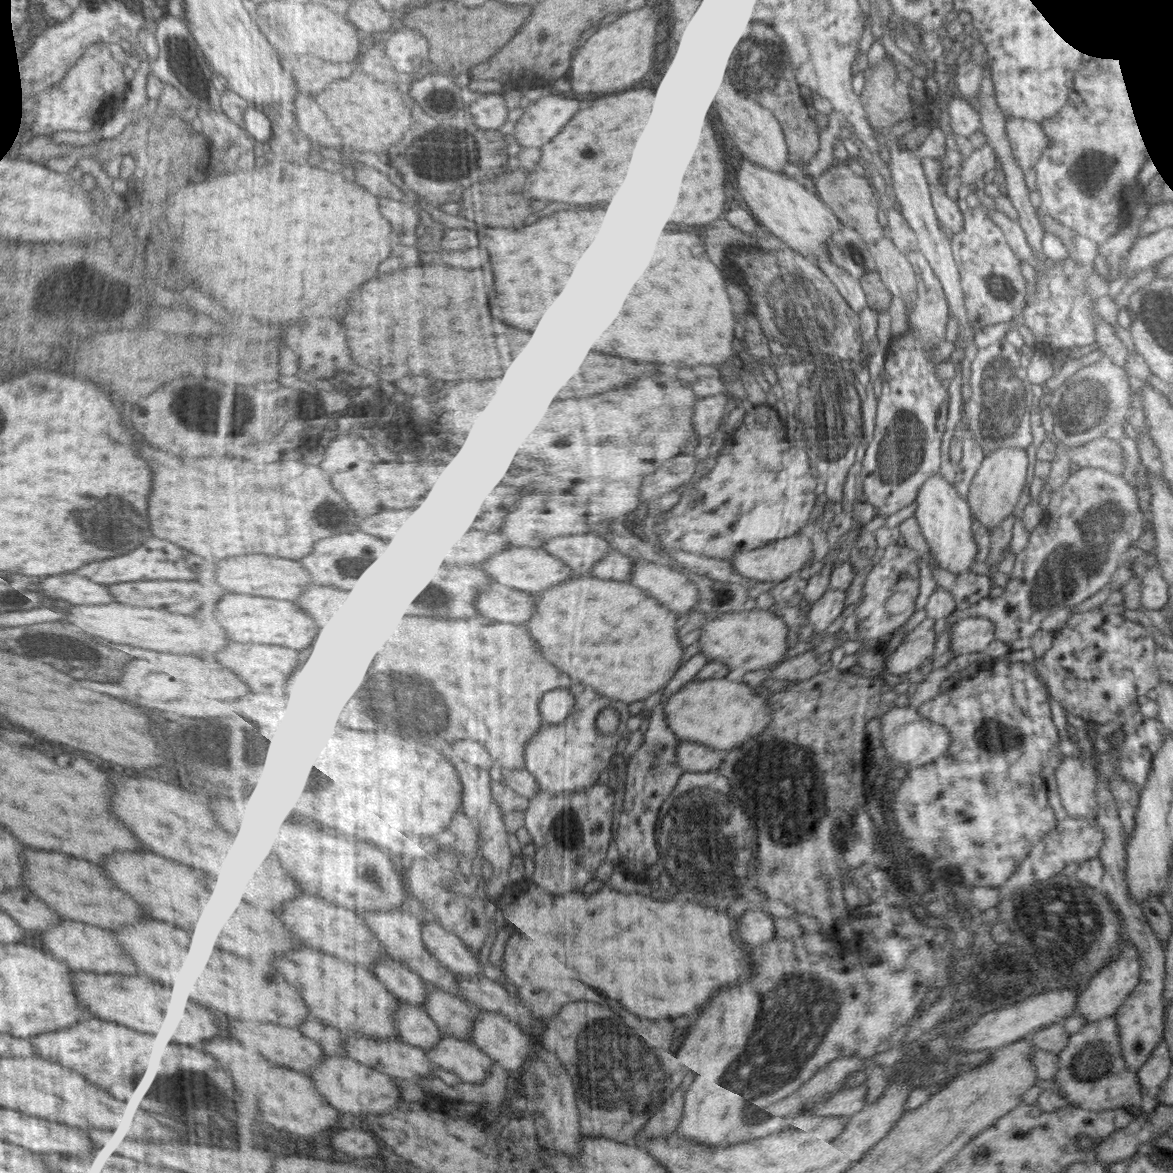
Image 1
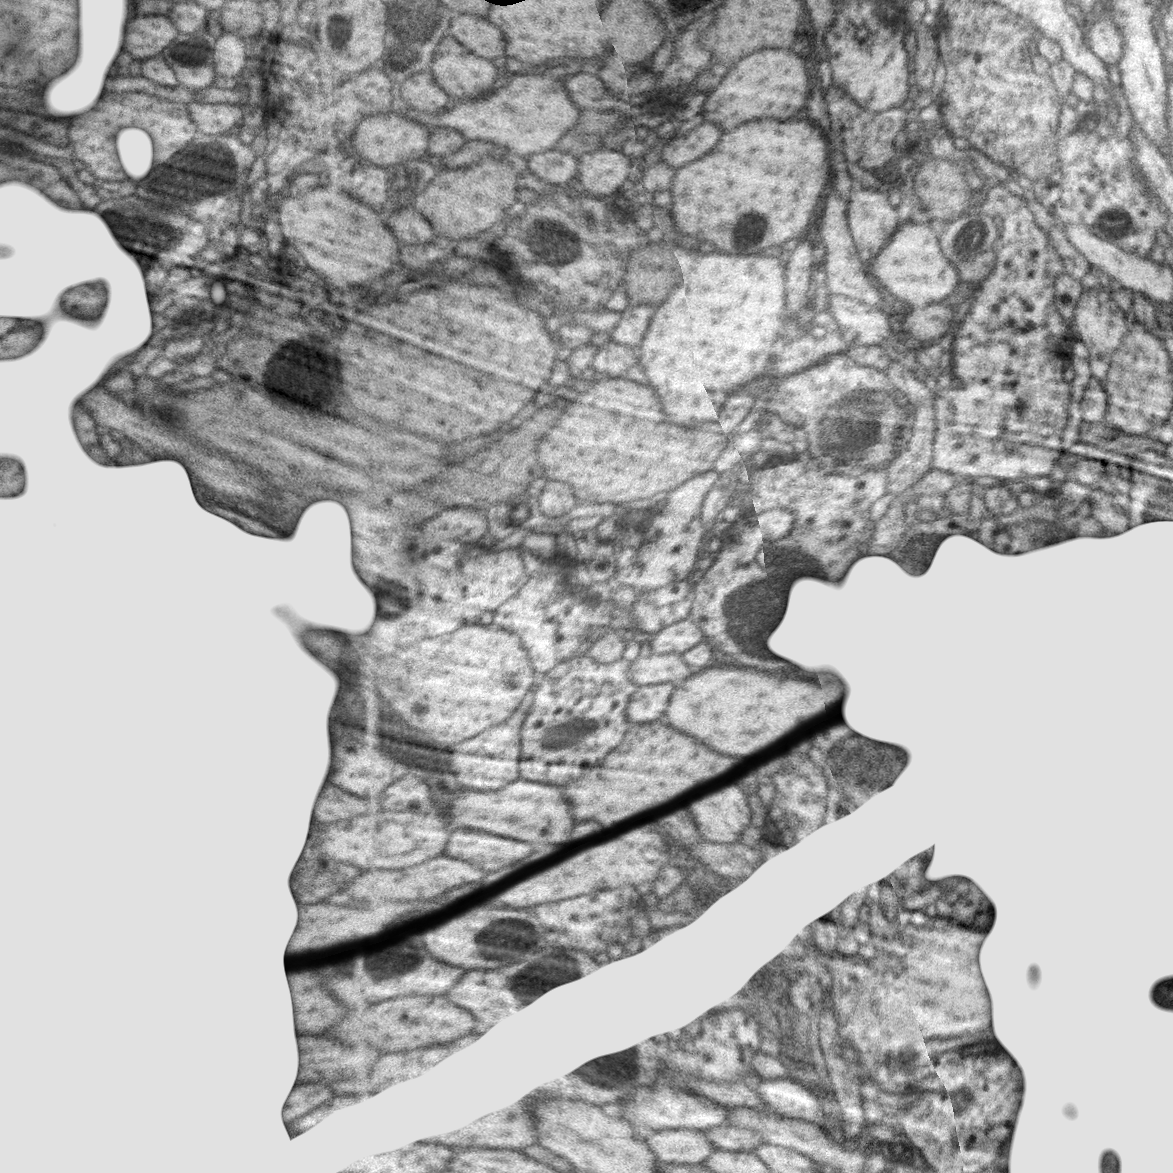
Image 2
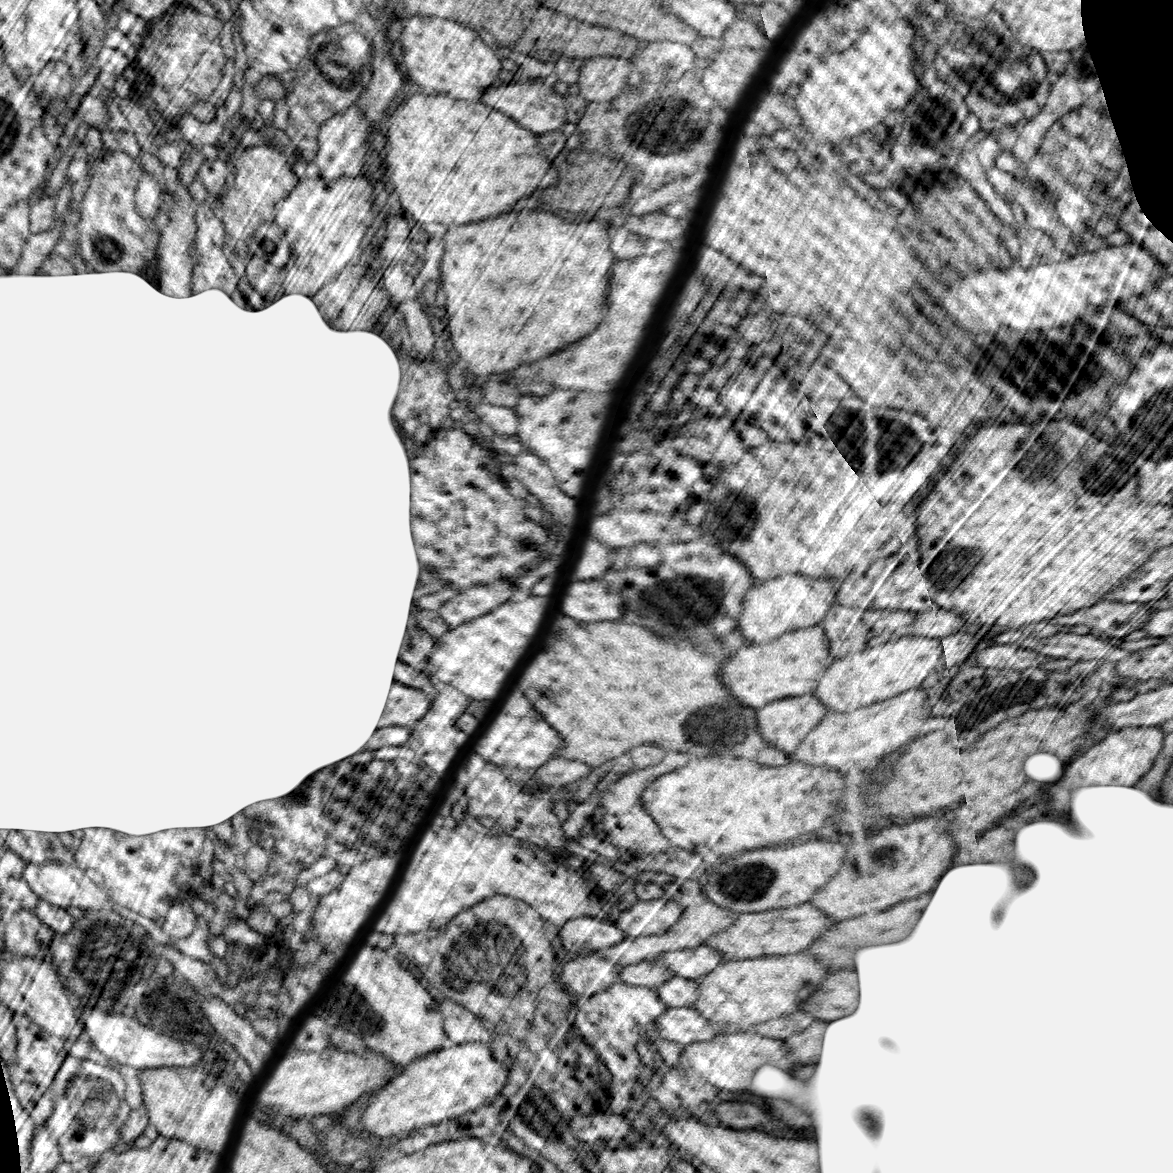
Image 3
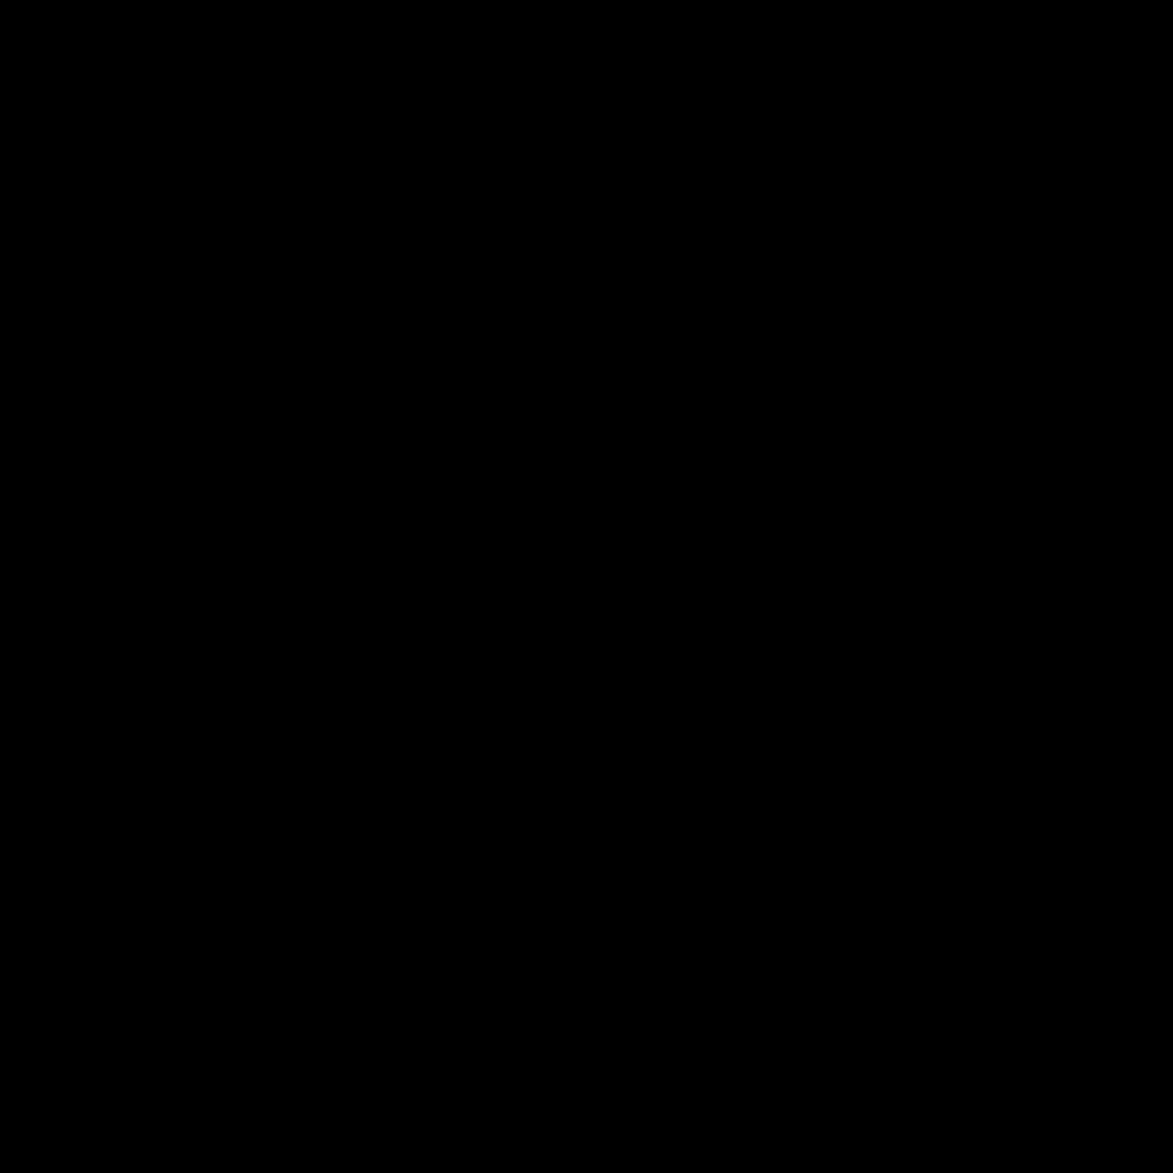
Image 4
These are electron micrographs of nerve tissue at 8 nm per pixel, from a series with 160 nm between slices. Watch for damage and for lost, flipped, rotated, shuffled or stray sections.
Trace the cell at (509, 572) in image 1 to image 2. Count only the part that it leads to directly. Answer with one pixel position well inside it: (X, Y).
(654, 669)

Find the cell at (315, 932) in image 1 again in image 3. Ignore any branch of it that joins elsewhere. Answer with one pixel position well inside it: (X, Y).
(787, 931)

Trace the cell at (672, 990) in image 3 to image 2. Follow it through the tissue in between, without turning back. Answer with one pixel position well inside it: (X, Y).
(677, 1147)

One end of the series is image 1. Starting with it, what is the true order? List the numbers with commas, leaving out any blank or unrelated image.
1, 3, 2

